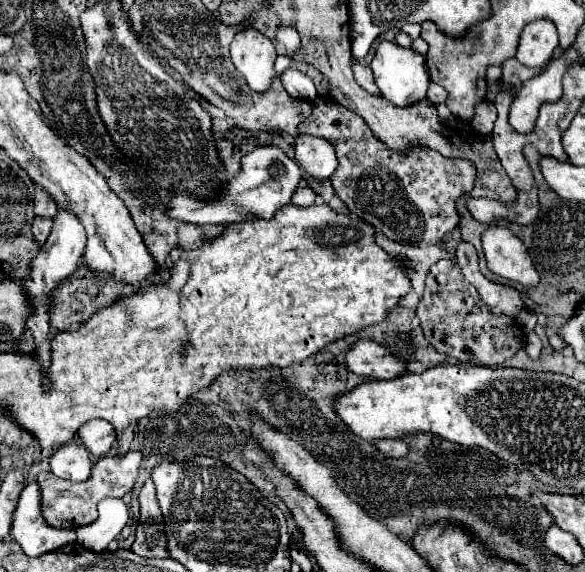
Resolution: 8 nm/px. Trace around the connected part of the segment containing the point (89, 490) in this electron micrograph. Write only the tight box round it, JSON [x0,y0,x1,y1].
[38,452,140,528]

